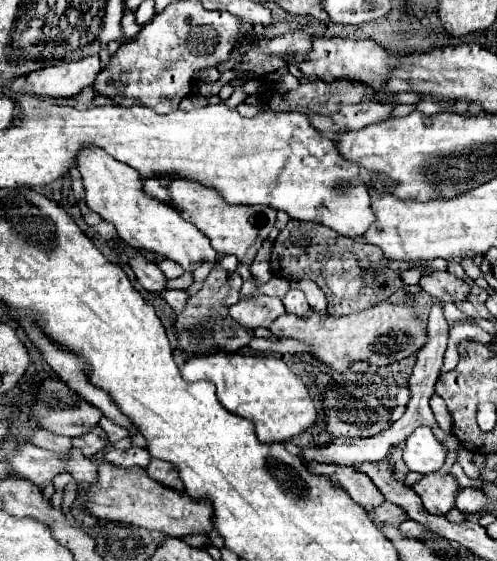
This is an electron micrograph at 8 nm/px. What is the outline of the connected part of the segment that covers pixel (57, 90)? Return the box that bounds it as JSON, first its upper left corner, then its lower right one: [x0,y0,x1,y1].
[22,55,100,97]

